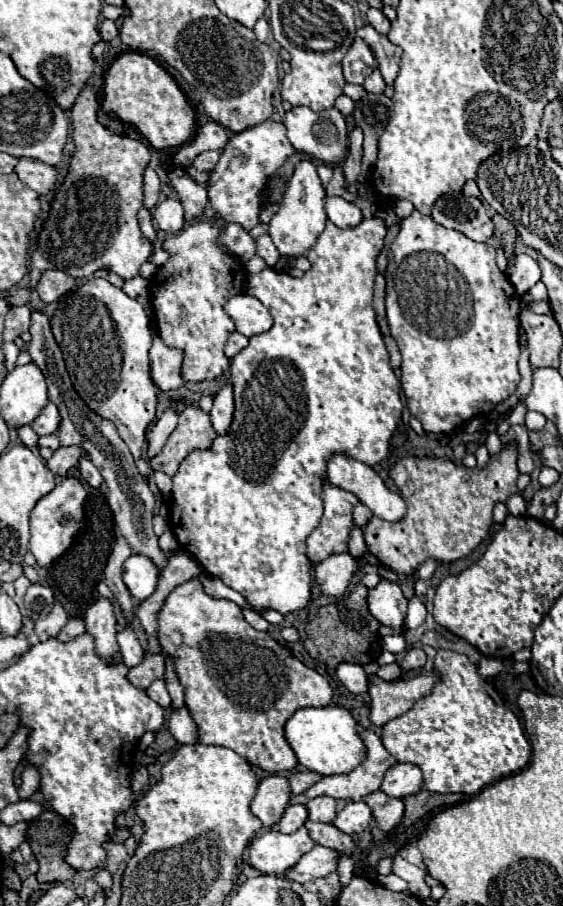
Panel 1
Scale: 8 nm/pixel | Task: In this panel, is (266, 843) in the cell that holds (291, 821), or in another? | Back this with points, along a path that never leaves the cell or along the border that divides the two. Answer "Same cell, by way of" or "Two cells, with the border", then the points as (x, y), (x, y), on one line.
Two cells, with the border (276, 827), (278, 831), (290, 834), (295, 833), (298, 829), (300, 829), (300, 827), (304, 826)

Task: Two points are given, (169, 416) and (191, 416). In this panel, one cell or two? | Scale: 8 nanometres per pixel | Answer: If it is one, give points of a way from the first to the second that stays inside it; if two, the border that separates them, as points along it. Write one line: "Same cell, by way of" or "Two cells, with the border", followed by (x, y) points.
Two cells, with the border (148, 459), (154, 457), (154, 455), (157, 455), (162, 450), (168, 437), (177, 427), (179, 415)

